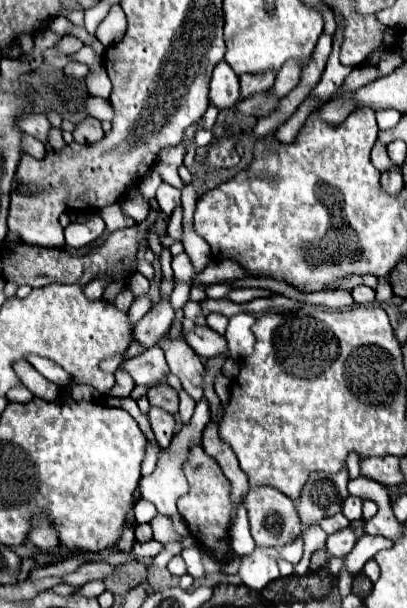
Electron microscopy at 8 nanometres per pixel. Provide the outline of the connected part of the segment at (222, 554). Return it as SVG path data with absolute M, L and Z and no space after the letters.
M201 446L191 448L183 464L183 474L189 482L189 492L177 500L179 514L185 518L191 536L203 544L205 552L213 554L217 560L229 560L231 552L227 544L227 528L229 528L229 516L233 510L233 504L229 498L229 492L231 492L229 480L223 476L219 464L215 464L215 460L211 460Z

